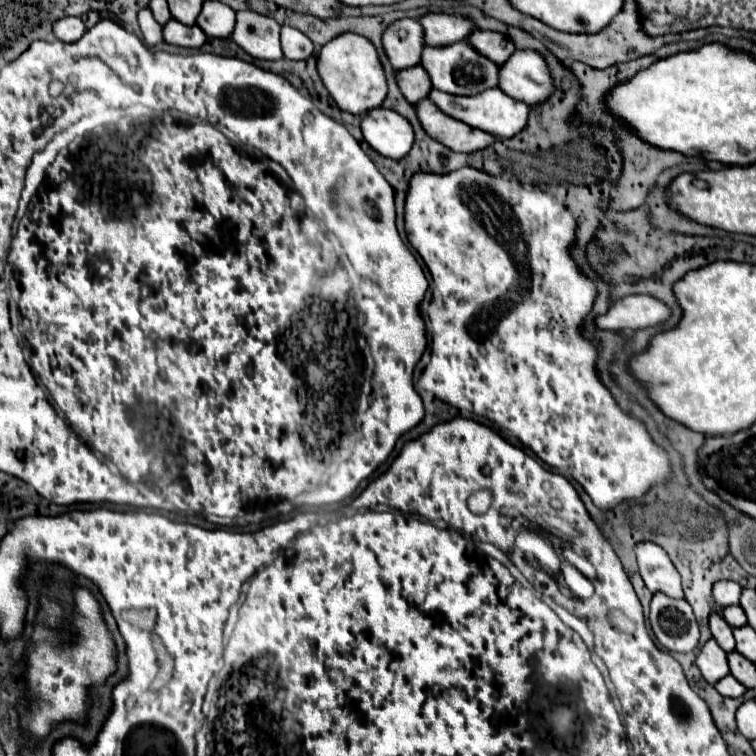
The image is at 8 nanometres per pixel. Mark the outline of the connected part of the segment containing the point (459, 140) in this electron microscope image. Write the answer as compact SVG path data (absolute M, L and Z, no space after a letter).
M428 98L420 100L414 108L424 132L432 140L450 148L452 152L474 152L494 142L492 134L474 130L468 124L462 124L460 120L446 116L444 112L434 108L434 102Z

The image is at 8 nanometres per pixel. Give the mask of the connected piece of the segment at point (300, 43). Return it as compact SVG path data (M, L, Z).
M282 26L282 52L288 60L308 60L316 54L316 48L300 30Z

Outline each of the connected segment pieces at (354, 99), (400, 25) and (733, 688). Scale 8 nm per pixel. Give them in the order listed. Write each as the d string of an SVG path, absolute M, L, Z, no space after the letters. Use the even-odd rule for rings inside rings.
M346 32L330 40L320 48L320 54L316 56L316 68L328 94L332 96L340 110L360 116L366 114L368 110L382 106L386 98L386 76L378 60L376 48L364 36Z
M412 18L392 22L382 34L382 48L396 70L416 66L424 50L424 34L420 22Z
M726 676L726 678L718 680L716 690L718 690L722 696L728 696L728 698L742 698L744 692L746 692L746 686L742 686L734 676Z

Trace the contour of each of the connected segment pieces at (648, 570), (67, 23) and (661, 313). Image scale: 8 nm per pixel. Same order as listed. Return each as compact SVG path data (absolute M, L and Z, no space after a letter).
M652 542L638 544L636 556L638 556L638 568L642 572L642 580L652 594L662 592L676 600L680 600L684 596L682 584L680 584L680 574L676 572L668 554L660 546L656 546Z
M74 16L62 18L54 24L54 34L62 42L76 42L84 32L86 32L84 22L80 18L74 18Z
M624 296L612 302L604 316L594 322L600 330L640 330L656 326L670 316L670 308L652 296Z

